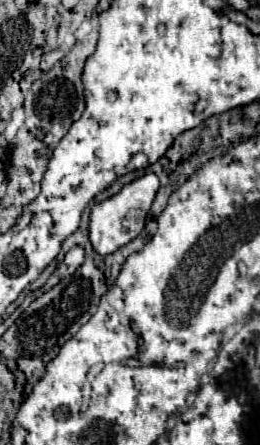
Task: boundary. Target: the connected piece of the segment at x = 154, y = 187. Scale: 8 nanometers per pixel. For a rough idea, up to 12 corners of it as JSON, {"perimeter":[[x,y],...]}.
{"perimeter":[[156,174],[122,186],[90,212],[102,256],[132,242],[160,188]]}

